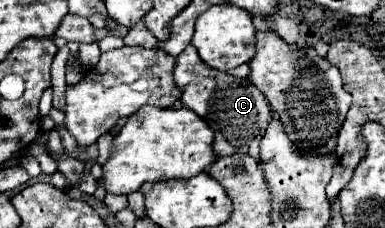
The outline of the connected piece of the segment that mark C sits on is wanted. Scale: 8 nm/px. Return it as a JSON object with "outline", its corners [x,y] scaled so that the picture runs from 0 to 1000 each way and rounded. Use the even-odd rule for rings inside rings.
{"outline":[[[501,197],[460,241],[460,294],[449,329],[455,364],[475,390],[470,443],[481,452],[481,469],[506,487],[558,575],[558,697],[610,671],[642,671],[668,715],[678,715],[673,618],[678,592],[688,592],[688,557],[699,557],[699,522],[709,496],[699,443],[688,443],[688,417],[647,346],[621,346],[532,285]]]}

